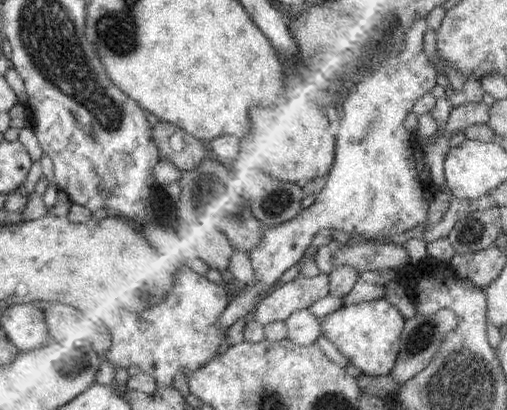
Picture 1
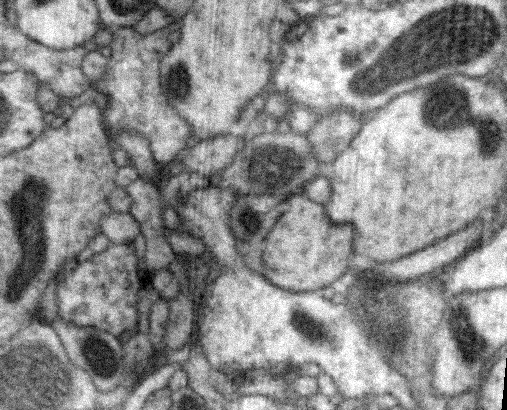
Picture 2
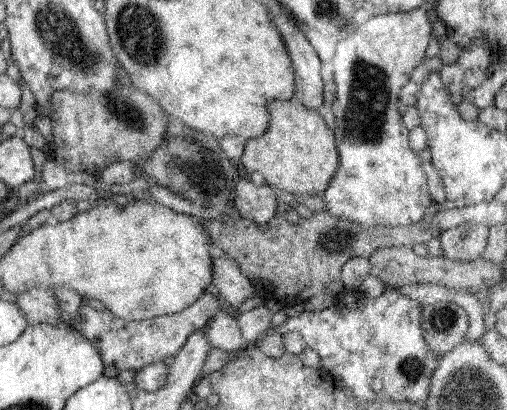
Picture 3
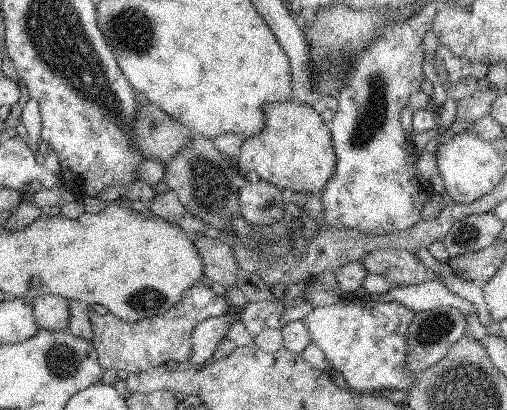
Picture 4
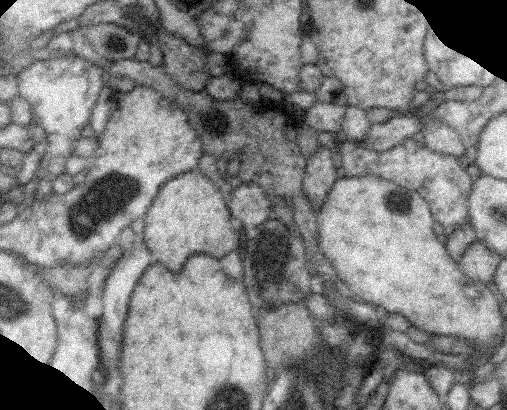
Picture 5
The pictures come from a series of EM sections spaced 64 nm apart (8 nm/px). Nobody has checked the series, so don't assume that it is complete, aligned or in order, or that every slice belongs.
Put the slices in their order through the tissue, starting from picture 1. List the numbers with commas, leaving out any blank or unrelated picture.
1, 2, 4, 5, 3

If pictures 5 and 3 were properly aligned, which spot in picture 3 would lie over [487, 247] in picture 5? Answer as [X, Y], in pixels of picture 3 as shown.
[49, 326]

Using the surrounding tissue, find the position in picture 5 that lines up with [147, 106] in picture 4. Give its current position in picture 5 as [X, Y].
[269, 350]

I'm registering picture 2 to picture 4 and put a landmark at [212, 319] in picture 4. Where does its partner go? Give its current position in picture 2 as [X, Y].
[147, 146]

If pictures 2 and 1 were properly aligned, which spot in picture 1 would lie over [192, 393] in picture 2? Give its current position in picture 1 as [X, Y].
[453, 233]

